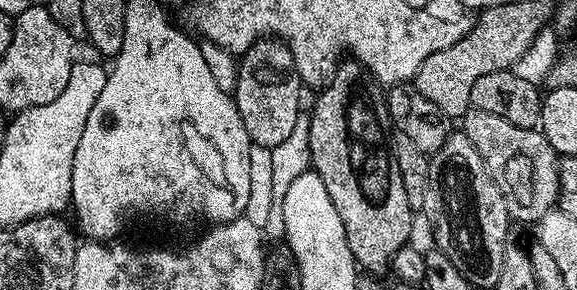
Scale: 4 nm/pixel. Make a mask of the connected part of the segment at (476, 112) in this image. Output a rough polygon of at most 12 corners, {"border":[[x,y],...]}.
{"border":[[478,108],[459,128],[510,221],[558,207],[559,153],[540,130]]}

